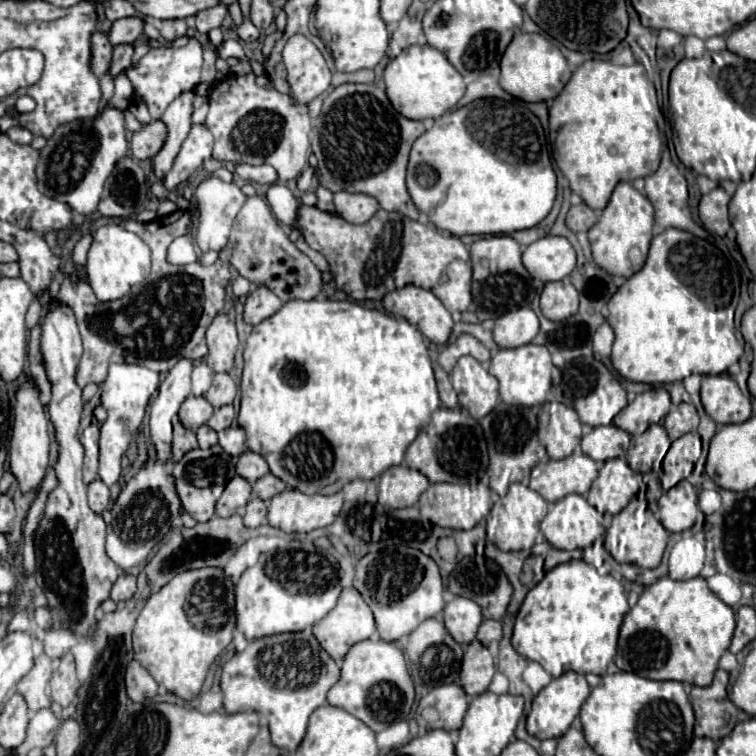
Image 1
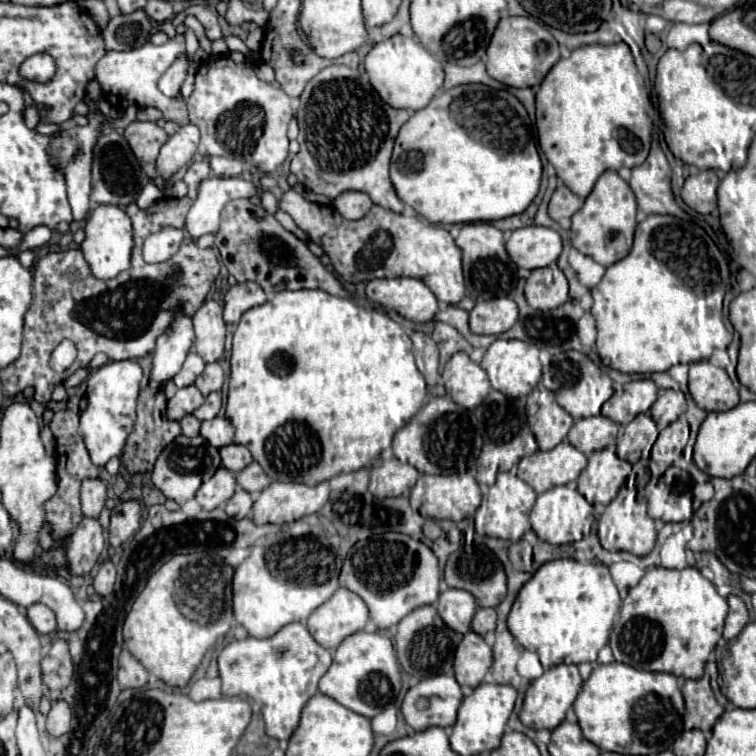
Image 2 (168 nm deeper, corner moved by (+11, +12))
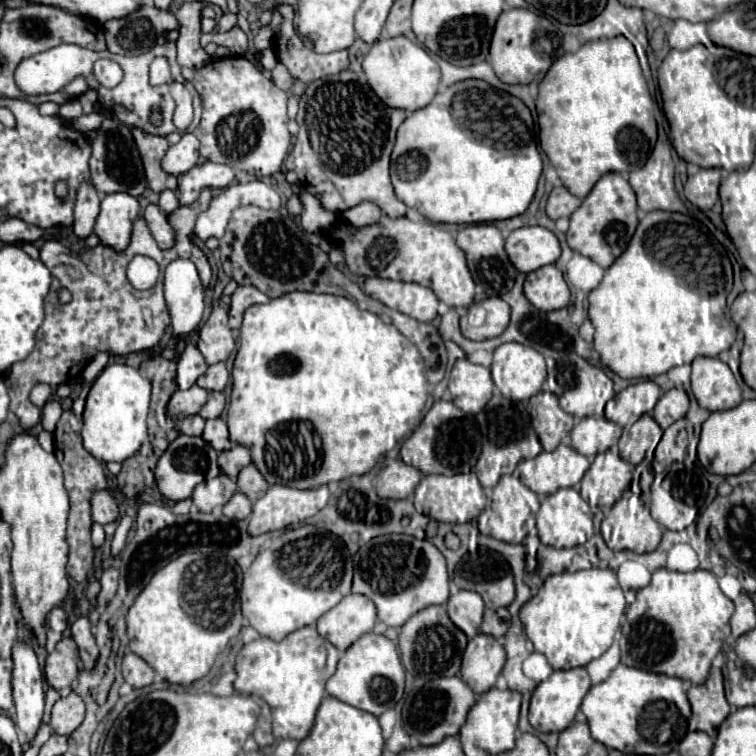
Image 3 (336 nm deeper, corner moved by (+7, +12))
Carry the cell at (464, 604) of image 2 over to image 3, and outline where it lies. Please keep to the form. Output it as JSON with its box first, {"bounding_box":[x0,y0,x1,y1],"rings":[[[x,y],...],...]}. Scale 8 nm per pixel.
{"bounding_box":[448,590,484,638],"rings":[[[460,590],[458,594],[448,598],[448,616],[468,638],[474,638],[478,634],[482,614],[484,602],[478,592]]]}

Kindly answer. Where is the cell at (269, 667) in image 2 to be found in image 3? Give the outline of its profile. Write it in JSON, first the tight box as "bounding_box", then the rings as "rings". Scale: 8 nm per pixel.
{"bounding_box":[234,626,338,740],"rings":[[[304,626],[300,630],[294,630],[280,642],[274,642],[270,638],[258,638],[242,646],[242,650],[236,654],[234,690],[240,694],[256,694],[266,700],[266,704],[272,710],[272,730],[276,738],[302,740],[306,738],[306,734],[314,724],[316,710],[324,696],[324,684],[334,674],[336,662],[338,662],[338,650],[328,640],[324,640],[314,626]]]}

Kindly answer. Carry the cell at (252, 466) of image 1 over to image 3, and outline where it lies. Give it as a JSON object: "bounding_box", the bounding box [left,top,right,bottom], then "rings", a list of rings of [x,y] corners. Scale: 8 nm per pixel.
{"bounding_box":[218,444,252,480],"rings":[[[234,444],[230,450],[224,450],[218,454],[218,464],[222,468],[224,474],[228,474],[232,480],[238,476],[238,472],[248,466],[252,462],[252,456],[250,456],[250,450],[240,446],[240,444]]]}

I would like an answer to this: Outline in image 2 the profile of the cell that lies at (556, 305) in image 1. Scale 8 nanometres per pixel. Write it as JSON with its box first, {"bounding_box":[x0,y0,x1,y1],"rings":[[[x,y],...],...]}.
{"bounding_box":[524,264,568,310],"rings":[[[556,264],[536,268],[526,280],[524,296],[536,310],[558,308],[568,300],[568,280]]]}

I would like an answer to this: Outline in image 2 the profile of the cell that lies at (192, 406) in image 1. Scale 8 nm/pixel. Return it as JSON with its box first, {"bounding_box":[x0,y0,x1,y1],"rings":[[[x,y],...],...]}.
{"bounding_box":[166,386,204,420],"rings":[[[186,386],[176,390],[176,394],[168,400],[166,418],[168,420],[182,420],[184,416],[192,414],[200,404],[204,402],[204,396],[196,386]]]}

